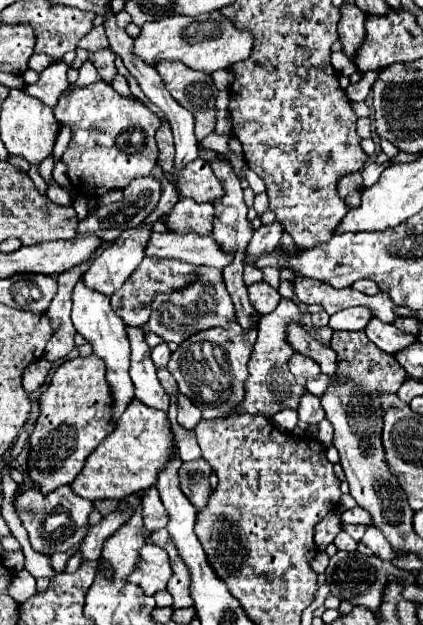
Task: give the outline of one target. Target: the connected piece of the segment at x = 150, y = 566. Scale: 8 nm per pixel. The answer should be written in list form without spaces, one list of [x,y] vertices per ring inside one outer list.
[[[146,544],[142,548],[140,570],[130,574],[130,582],[136,582],[136,586],[140,586],[148,596],[154,596],[160,590],[166,590],[172,574],[168,554],[156,544]]]

